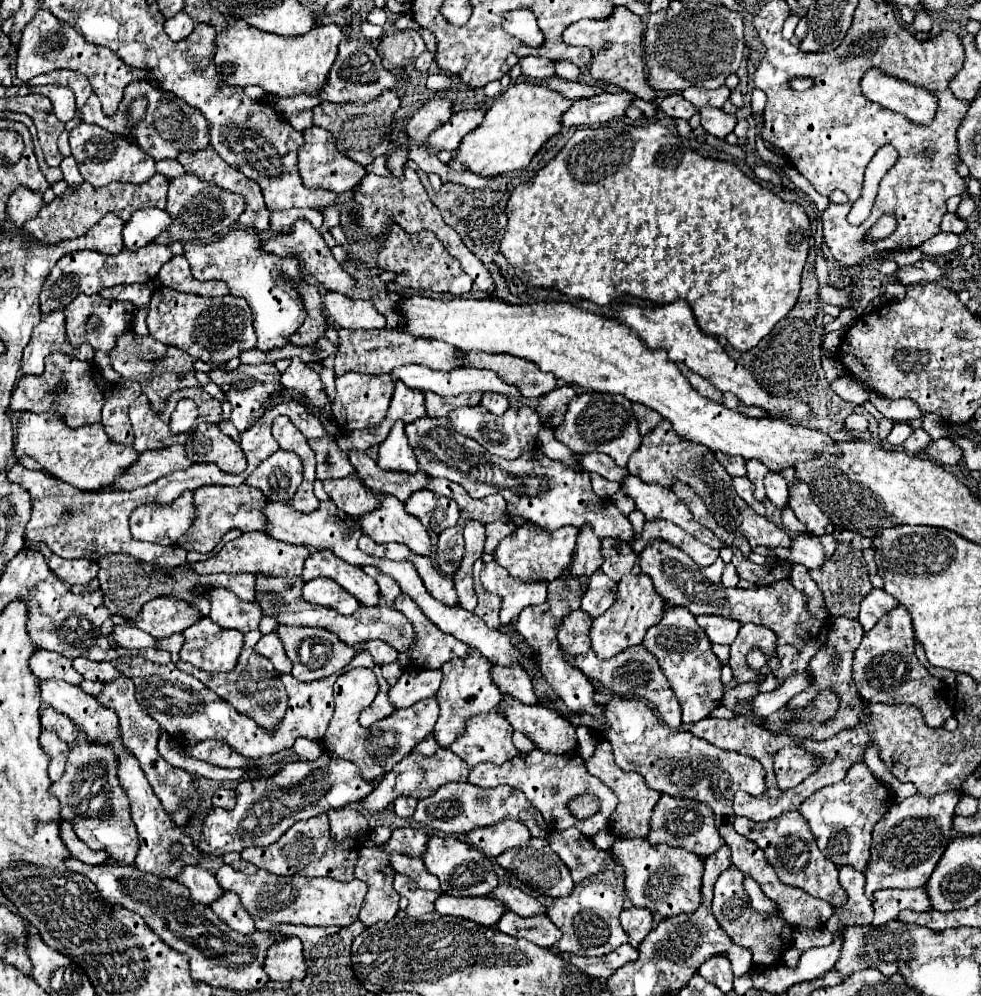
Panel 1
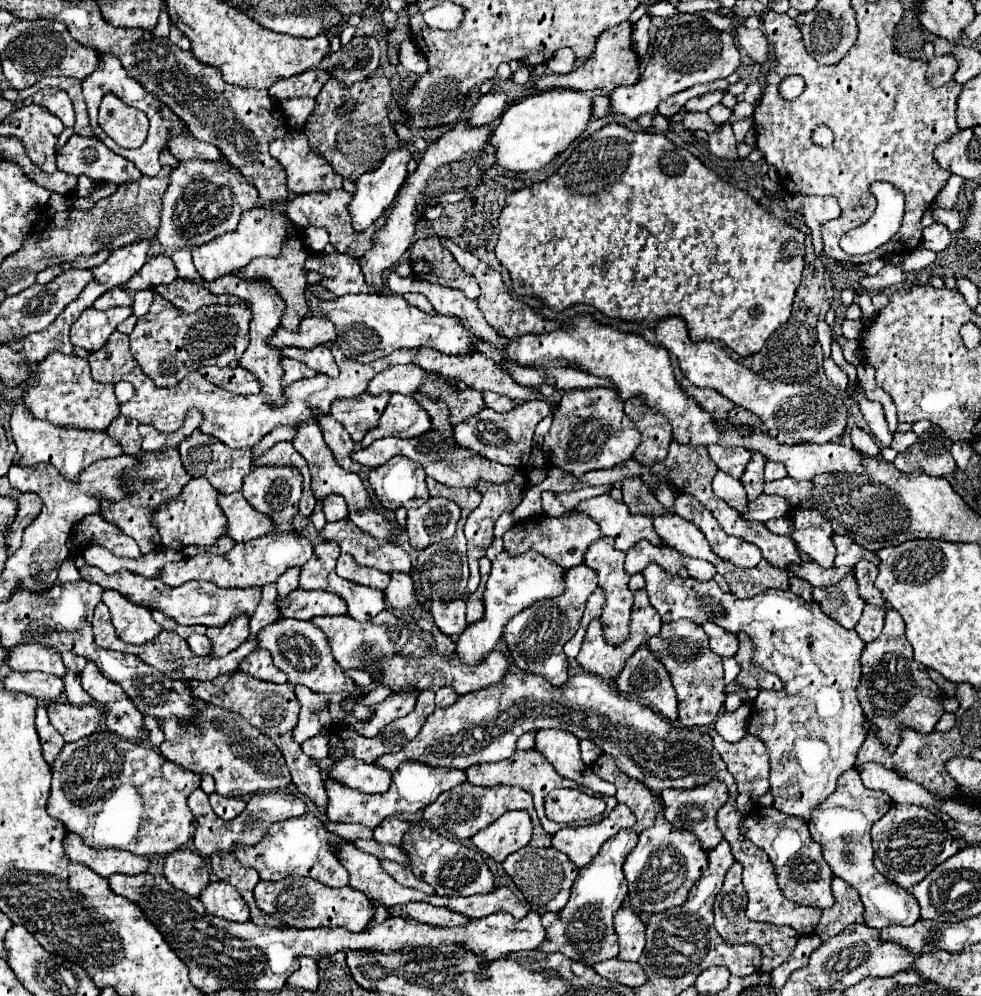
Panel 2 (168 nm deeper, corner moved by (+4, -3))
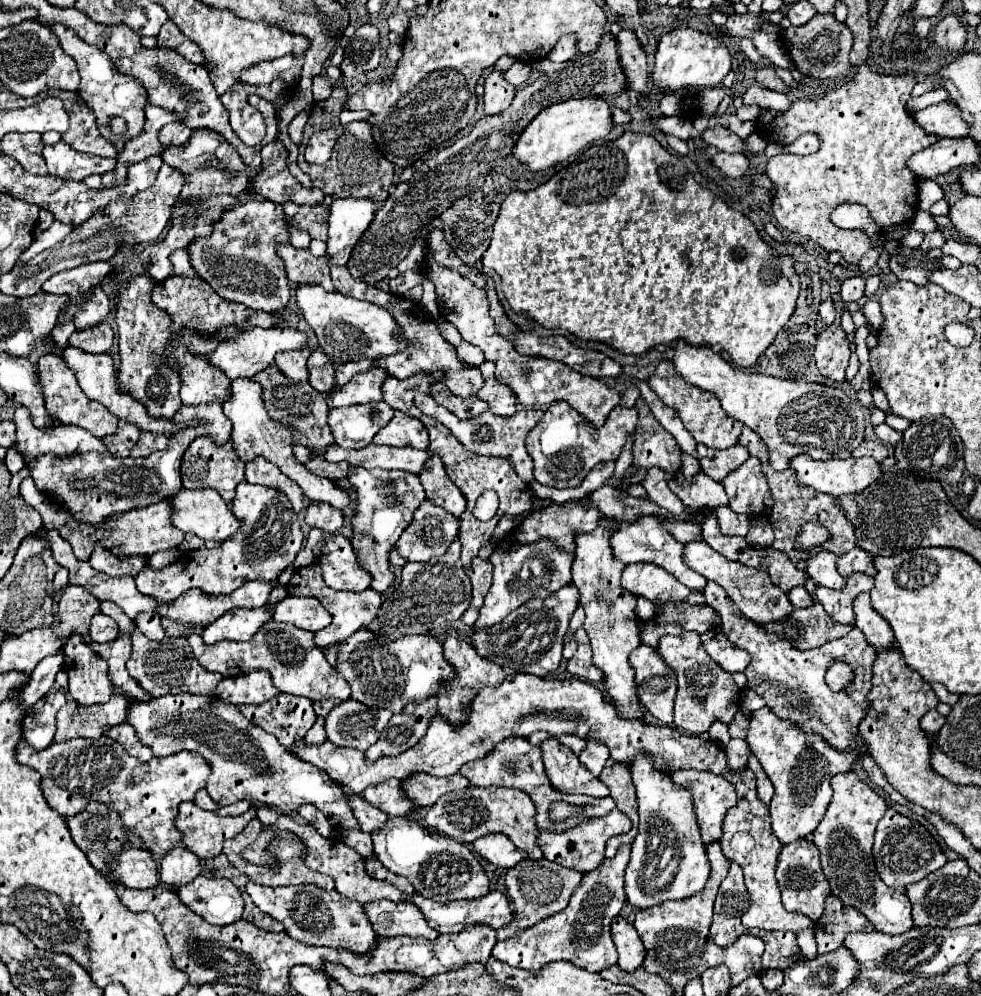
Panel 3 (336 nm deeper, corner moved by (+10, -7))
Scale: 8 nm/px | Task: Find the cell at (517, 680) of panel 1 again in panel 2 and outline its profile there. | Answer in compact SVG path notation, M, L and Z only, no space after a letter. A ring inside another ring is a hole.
M383 610L369 622L357 622L351 616L319 616L313 618L313 624L325 632L333 658L343 670L365 670L371 674L371 680L389 686L393 694L413 690L437 692L443 686L453 686L461 696L499 682L509 672L509 660L495 650L487 654L479 668L467 668L457 654L439 656L431 632L423 632L415 622L397 618L389 610Z

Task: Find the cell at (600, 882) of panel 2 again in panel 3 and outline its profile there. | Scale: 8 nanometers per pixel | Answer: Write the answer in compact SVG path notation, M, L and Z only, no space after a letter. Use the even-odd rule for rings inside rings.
M623 844L613 858L605 858L595 870L583 874L583 880L565 910L557 912L549 920L537 922L533 928L527 928L509 940L497 942L493 948L493 958L525 970L539 970L543 964L555 960L567 960L589 972L601 972L613 966L617 962L617 950L611 940L609 924L625 904L623 872L629 862L629 852L631 846Z

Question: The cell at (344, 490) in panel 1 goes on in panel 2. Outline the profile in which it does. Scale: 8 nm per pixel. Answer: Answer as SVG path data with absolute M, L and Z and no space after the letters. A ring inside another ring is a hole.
M329 496L323 500L323 514L327 522L337 522L347 518L347 504L341 500L341 496Z

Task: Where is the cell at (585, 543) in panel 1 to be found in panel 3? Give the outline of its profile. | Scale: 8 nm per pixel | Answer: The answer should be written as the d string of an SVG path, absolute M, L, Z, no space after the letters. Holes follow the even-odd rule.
M567 584L545 600L529 600L527 604L519 606L501 624L495 624L485 632L471 632L473 646L479 656L499 666L509 666L511 670L535 676L549 676L561 664L563 640L577 606L579 606L579 592L575 584Z

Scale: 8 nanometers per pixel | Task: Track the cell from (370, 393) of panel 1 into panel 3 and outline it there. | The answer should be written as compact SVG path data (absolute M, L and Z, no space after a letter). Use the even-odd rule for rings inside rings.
M367 402L357 406L329 410L329 428L335 444L347 450L365 448L373 436L393 418L393 408L385 402Z

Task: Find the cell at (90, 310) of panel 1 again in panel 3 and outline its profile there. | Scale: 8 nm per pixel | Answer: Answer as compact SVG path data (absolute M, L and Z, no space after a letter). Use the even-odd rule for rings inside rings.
M101 322L97 326L89 326L83 330L75 330L69 338L69 344L73 348L79 348L83 352L91 354L101 354L111 348L113 342L113 330L109 322Z

